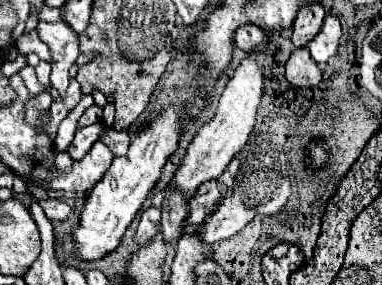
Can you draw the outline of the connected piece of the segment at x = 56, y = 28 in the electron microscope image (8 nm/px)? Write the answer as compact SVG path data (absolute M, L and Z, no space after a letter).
M40 22L38 36L52 52L50 82L60 94L64 94L68 88L68 68L78 58L78 36L64 22Z

